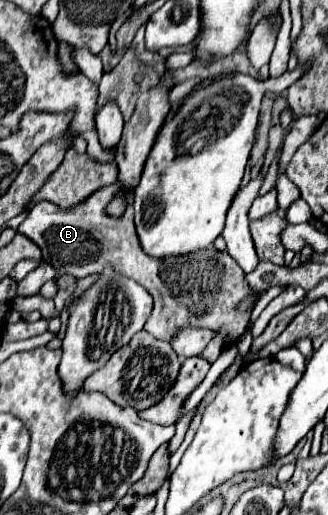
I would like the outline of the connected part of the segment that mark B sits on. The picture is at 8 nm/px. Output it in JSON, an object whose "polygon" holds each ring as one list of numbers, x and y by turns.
{"polygon":[[119,183,107,185,71,209,61,209,51,201,39,201,17,231,39,245,43,251,43,261,53,265,59,275,69,273,81,279,91,273,103,273,105,265,111,265,119,275,131,277,143,285,155,299,153,313,145,323,145,331,153,337,165,339,165,327,169,329,169,325,177,325,179,317,185,317,189,327,215,329,219,335,203,353,205,359,213,363,219,357,221,347,235,343,249,321,249,313,235,311,235,305,251,293,243,269,233,257,229,257,229,253,217,253,213,247,185,257,147,257,141,251,133,225,133,191,127,191,127,207,121,217,111,217,105,213,105,207,121,193,123,187]]}

